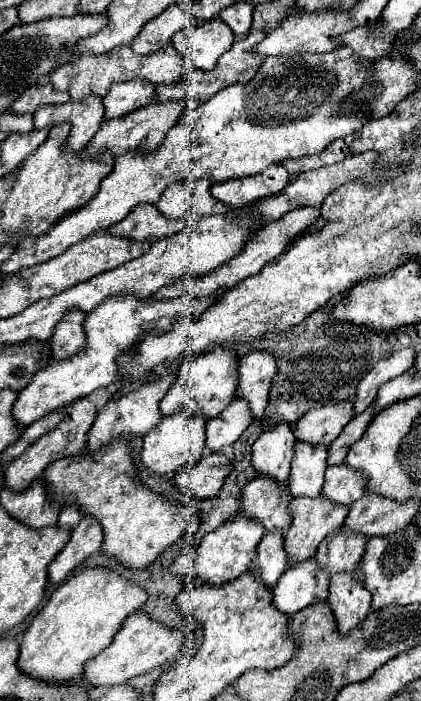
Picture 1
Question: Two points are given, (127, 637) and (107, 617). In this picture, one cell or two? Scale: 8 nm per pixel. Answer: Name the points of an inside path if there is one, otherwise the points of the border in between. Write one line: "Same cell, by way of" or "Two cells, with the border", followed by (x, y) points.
Two cells, with the border (108, 646), (108, 644), (112, 643), (116, 632), (120, 631), (124, 620), (127, 620), (128, 616), (132, 614)

